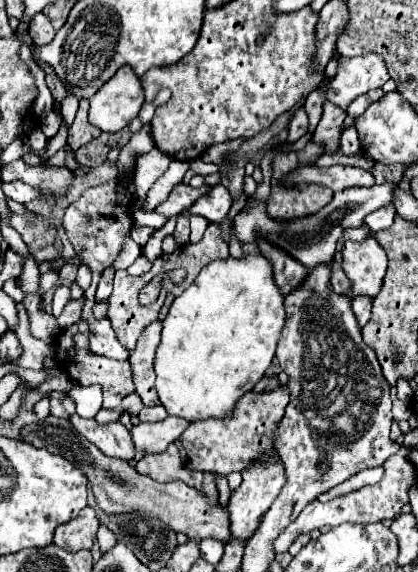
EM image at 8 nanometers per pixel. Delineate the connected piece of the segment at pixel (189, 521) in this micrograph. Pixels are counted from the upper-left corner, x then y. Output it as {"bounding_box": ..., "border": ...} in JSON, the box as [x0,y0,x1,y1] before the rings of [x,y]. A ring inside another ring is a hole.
{"bounding_box":[22,415,230,543],"border":[[[48,415],[46,419],[26,425],[22,429],[22,441],[34,445],[34,447],[46,447],[50,453],[62,455],[68,461],[72,461],[86,477],[94,491],[96,503],[106,513],[128,513],[136,511],[154,519],[164,521],[170,525],[176,533],[184,533],[188,539],[202,541],[202,539],[218,539],[222,543],[228,543],[230,533],[230,511],[226,505],[208,503],[206,495],[194,487],[188,487],[182,481],[170,481],[170,483],[158,483],[142,473],[138,473],[128,461],[106,457],[96,445],[92,445],[88,439],[82,439],[74,431],[68,419],[60,419],[54,415]]]}

